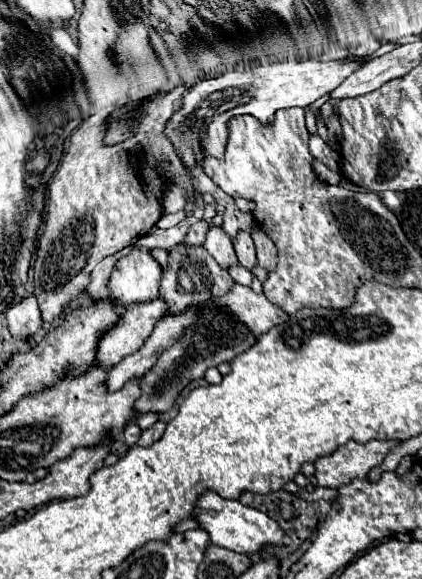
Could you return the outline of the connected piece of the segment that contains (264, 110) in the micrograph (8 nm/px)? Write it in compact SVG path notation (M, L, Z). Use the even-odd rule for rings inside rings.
M347 57L347 59L335 59L335 61L319 61L319 59L305 59L305 61L281 61L281 63L271 63L271 65L259 65L251 67L247 71L229 71L205 81L199 81L185 97L183 97L183 107L175 111L165 125L165 135L173 143L175 153L181 157L183 163L187 165L201 165L203 157L207 153L215 153L215 157L223 155L225 141L227 141L227 121L239 113L249 113L253 117L259 117L263 125L271 121L277 109L285 107L307 107L319 97L331 93L339 83L343 83L353 71L357 71L363 65L361 57Z

